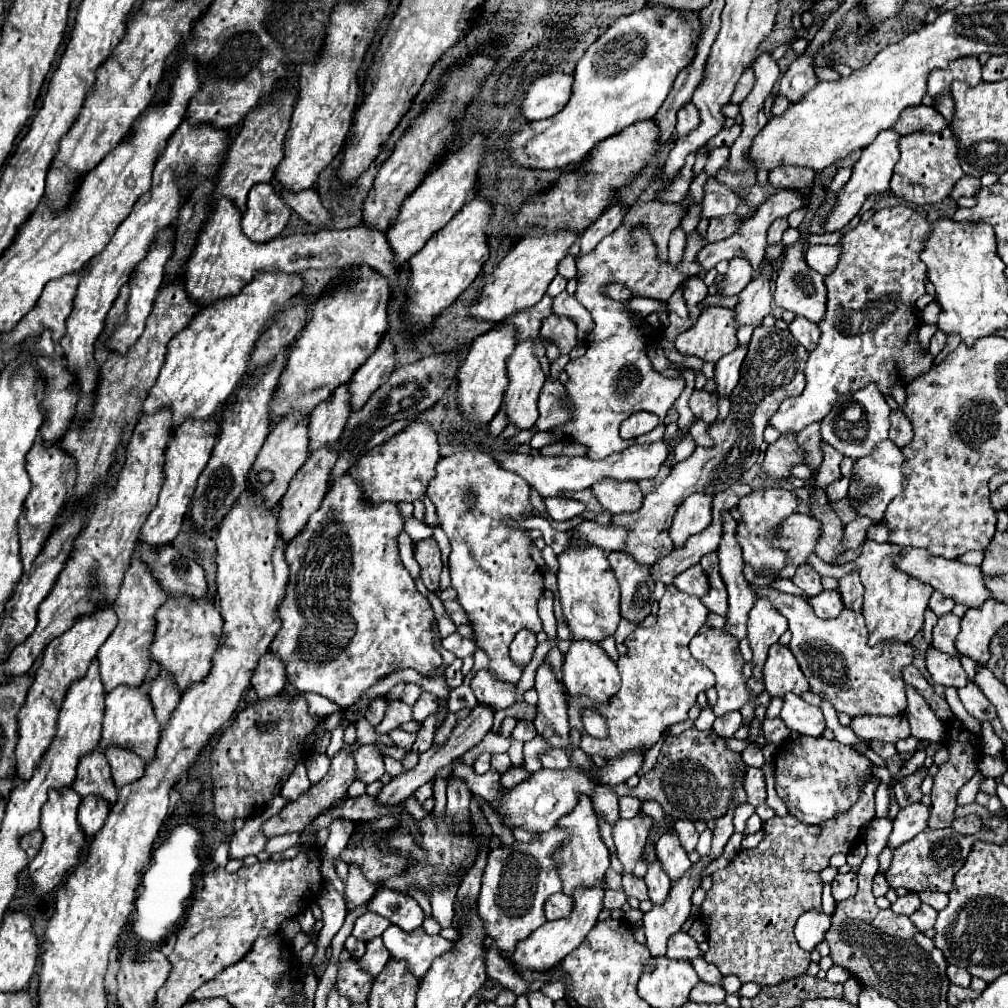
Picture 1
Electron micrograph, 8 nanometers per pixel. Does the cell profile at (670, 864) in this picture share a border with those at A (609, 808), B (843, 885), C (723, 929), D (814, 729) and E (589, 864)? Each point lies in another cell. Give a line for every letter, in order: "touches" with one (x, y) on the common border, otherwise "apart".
A: apart
B: apart
C: apart
D: apart
E: apart

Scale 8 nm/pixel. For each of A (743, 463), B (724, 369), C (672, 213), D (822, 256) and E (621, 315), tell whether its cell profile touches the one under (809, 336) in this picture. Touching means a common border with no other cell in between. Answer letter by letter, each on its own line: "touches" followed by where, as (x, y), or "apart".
A: touches (798, 340)
B: apart
C: apart
D: apart
E: apart

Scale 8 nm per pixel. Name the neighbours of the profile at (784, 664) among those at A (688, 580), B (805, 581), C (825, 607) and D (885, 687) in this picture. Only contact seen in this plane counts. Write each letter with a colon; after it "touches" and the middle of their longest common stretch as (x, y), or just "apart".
A: apart
B: apart
C: apart
D: touches (799, 667)

